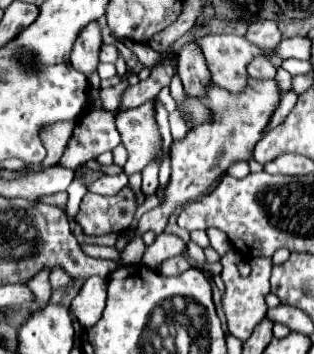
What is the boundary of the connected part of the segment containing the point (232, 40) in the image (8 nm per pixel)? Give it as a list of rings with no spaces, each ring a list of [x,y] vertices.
[[[221,34],[221,36],[203,36],[197,40],[205,62],[209,66],[215,86],[229,90],[231,94],[243,92],[247,85],[247,64],[255,56],[263,56],[263,48],[257,48],[243,36]]]

